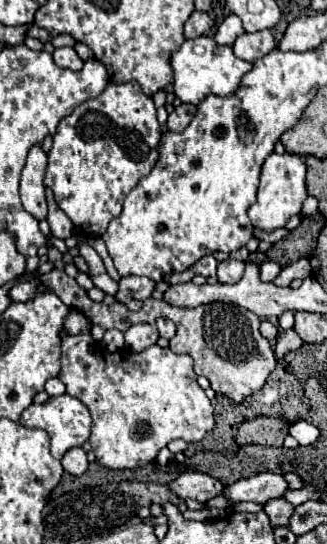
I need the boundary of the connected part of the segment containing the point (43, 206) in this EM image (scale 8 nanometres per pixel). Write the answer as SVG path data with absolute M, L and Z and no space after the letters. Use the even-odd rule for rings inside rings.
M33 145L27 163L21 173L21 203L23 209L29 211L35 219L45 219L47 215L47 201L45 201L45 169L47 169L47 153L41 145Z

